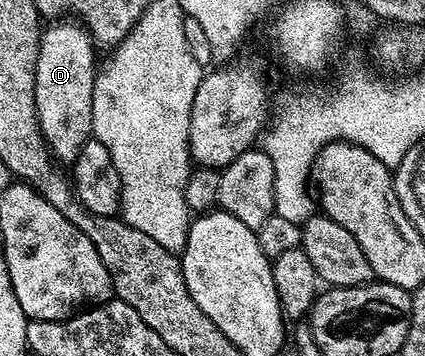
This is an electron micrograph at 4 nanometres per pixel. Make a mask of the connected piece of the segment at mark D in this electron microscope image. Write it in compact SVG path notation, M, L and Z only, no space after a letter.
M55 21L51 28L44 30L39 36L39 60L37 61L37 85L35 86L35 96L37 97L37 117L41 125L41 133L45 137L47 147L51 150L52 156L60 164L70 165L75 162L77 153L81 153L81 145L85 145L85 141L92 139L91 122L93 121L93 85L95 84L95 76L97 74L97 62L95 63L95 50L97 44L91 37L91 32L86 27L78 22L70 21L71 23L59 23L63 21Z

